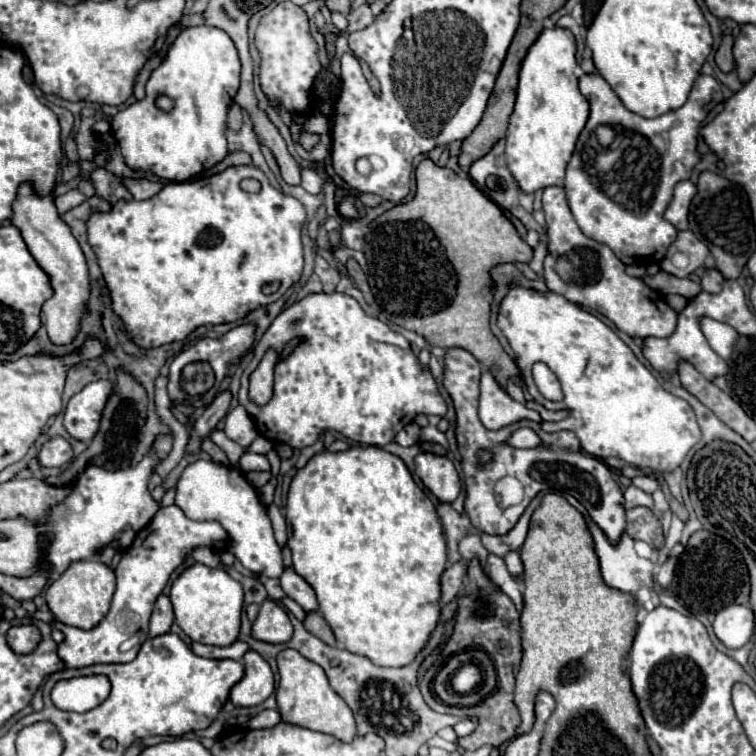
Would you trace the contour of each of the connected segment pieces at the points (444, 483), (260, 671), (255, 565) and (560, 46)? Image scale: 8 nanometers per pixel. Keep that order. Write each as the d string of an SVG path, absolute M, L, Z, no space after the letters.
M420 453L416 457L416 475L440 503L452 503L460 493L460 479L448 457Z
M248 651L244 655L244 665L246 673L230 689L230 701L236 707L254 707L272 695L274 677L270 665L256 651Z
M204 459L190 463L176 485L174 505L178 505L190 519L218 521L230 537L228 551L252 573L266 577L282 575L284 571L282 553L280 553L280 545L274 539L274 531L266 515L266 507L260 503L256 489L244 477L232 477L232 469Z
M562 27L544 29L528 49L526 57L522 59L522 69L518 71L516 103L506 131L506 165L524 193L536 193L538 189L546 189L552 185L564 187L566 165L574 153L576 139L584 129L590 113L588 101L578 91L578 79L574 75L574 67L576 67L576 39L570 29Z

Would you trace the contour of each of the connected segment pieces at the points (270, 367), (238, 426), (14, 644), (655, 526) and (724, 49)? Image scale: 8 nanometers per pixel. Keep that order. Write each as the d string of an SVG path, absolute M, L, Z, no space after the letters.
M270 349L262 358L258 369L250 375L249 397L258 405L266 405L273 395L274 367L276 367L277 353Z
M238 405L236 409L232 409L226 415L226 427L224 433L234 439L236 443L240 443L242 447L248 447L256 437L256 429L254 429L254 421L250 417L250 413L246 413L246 409L242 409L242 405Z
M22 625L22 627L12 627L8 631L8 643L16 653L30 653L40 641L38 629L34 625Z
M646 507L626 509L626 519L628 519L626 533L632 539L646 541L646 543L654 545L656 549L660 549L664 545L664 535L662 535L660 521L652 515L650 509L646 509Z
M724 37L718 51L716 51L716 65L720 67L720 71L724 73L730 73L734 71L734 55L732 55L732 45L734 45L734 39L732 37Z

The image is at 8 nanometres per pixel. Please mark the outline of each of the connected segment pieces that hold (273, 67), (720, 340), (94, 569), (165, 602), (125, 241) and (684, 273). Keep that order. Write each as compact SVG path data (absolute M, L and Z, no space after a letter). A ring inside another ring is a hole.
M294 3L276 5L268 15L262 17L254 43L262 57L260 83L268 99L272 103L274 99L280 99L290 113L310 113L310 91L322 65L318 61L316 43L310 35L304 11Z
M702 319L702 331L710 343L710 347L722 357L722 359L730 359L732 357L732 351L734 351L734 345L738 341L738 333L730 327L730 325L724 325L720 321L714 321L714 319Z
M98 559L74 561L58 579L52 581L52 585L46 591L46 603L56 621L78 629L92 629L108 613L114 595L114 585L116 585L114 571L100 563Z
M160 595L156 601L156 607L150 617L150 637L158 637L170 631L170 625L174 623L174 611L172 603L166 595Z
M242 165L242 167L228 167L226 171L212 175L212 177L206 178L208 183L208 213L182 213L186 209L176 209L180 207L186 197L182 191L182 187L178 183L168 183L164 185L164 189L154 195L152 199L148 201L118 201L108 213L94 213L88 221L88 241L92 245L92 249L96 251L98 255L98 263L100 263L100 269L104 273L104 279L106 279L106 285L112 293L112 309L116 311L116 315L126 323L128 331L132 333L132 339L136 345L144 347L144 349L152 349L152 347L160 347L164 343L172 343L172 341L182 341L188 333L192 333L196 327L200 325L220 325L220 323L232 323L232 321L238 321L238 319L244 319L250 311L262 307L262 305L270 305L272 301L276 301L278 297L284 295L284 291L288 287L292 287L294 283L300 281L300 275L302 275L302 267L304 267L304 249L302 249L302 227L306 223L306 211L302 207L302 203L290 195L284 195L282 191L274 189L270 183L268 183L268 177L264 175L262 169L254 167L254 165ZM244 177L252 177L252 179L258 179L262 189L260 193L246 193L240 189L240 181ZM274 281L280 281L280 289L272 295L264 295L262 293L262 287L268 285L268 283L274 283Z
M680 231L676 241L670 245L666 257L660 261L660 269L666 273L672 273L676 277L688 277L692 271L696 271L698 267L704 265L706 257L710 255L706 243L702 243L692 231ZM676 253L682 253L688 257L688 265L686 267L676 267L672 263L672 257Z

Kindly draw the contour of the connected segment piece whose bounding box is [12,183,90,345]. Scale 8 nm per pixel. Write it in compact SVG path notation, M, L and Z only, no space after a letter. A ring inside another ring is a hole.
M24 183L18 191L18 199L14 201L14 215L12 223L20 229L32 257L38 261L38 265L50 275L54 295L44 303L42 313L46 319L46 331L54 345L70 345L78 331L82 317L88 311L88 297L90 297L90 275L86 267L84 253L74 239L70 227L60 219L52 197L42 197L32 191L28 183Z

